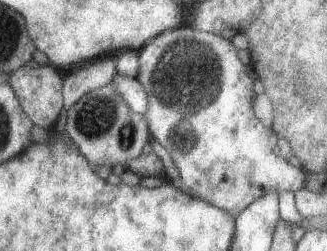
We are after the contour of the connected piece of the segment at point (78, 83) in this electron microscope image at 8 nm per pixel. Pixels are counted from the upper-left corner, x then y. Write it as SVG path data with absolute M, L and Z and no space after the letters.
M117 55L99 58L69 75L65 85L66 110L70 111L79 100L83 100L83 96L113 83L113 78L119 74L117 62Z

